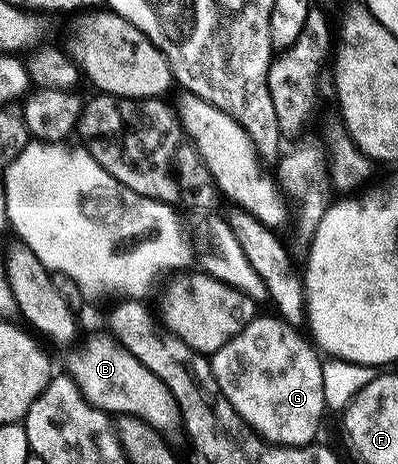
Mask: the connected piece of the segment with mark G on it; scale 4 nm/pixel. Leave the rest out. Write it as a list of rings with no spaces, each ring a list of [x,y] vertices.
[[[270,315],[254,317],[211,357],[215,381],[239,417],[265,442],[278,447],[307,447],[316,440],[313,438],[325,415],[323,359],[298,328]]]

